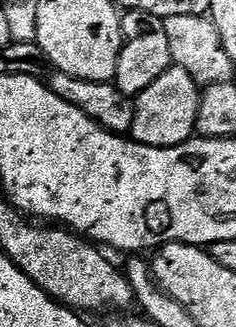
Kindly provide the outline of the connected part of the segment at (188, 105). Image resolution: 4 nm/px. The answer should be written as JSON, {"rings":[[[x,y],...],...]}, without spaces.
{"rings":[[[171,67],[152,83],[143,93],[138,94],[134,101],[133,140],[141,145],[151,145],[167,149],[173,145],[183,145],[195,136],[198,128],[198,98],[200,87],[188,75],[188,71]]]}

